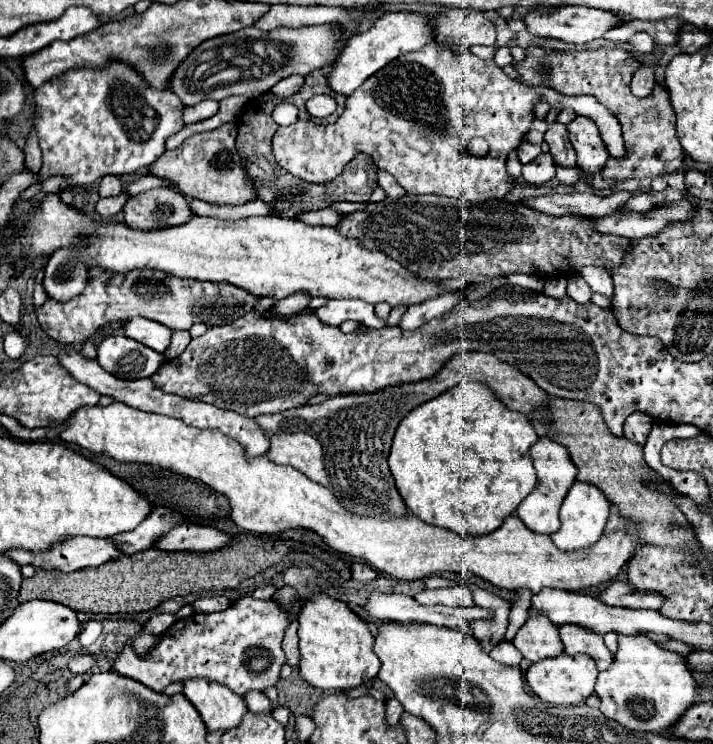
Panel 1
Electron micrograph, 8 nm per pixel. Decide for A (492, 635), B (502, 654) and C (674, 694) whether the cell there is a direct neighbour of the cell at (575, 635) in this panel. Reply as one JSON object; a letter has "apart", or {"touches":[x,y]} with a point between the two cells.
{"A":"apart","B":"apart","C":{"touches":[609,665]}}

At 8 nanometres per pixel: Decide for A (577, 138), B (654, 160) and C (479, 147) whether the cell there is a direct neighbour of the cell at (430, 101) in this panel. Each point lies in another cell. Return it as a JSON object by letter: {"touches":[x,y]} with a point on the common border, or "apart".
{"A":{"touches":[598,131]},"B":{"touches":[598,101]},"C":{"touches":[475,155]}}

